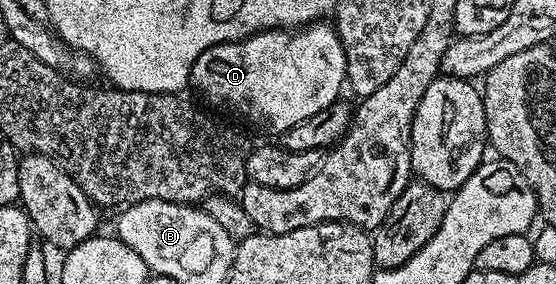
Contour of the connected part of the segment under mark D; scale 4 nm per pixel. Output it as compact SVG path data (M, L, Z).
M313 22L302 28L272 28L268 32L256 32L244 40L210 46L196 59L192 67L191 87L197 88L216 108L225 108L236 116L241 116L248 124L253 124L260 132L269 132L269 137L279 137L280 133L306 122L308 118L326 110L339 101L340 87L346 84L346 54L342 50L340 35L328 22Z

